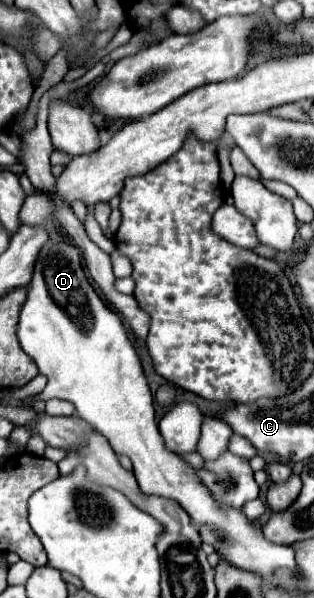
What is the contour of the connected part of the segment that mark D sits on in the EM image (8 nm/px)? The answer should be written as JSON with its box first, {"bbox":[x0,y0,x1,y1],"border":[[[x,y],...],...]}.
{"bbox":[18,236,298,580],"border":[[[52,236],[44,250],[38,256],[32,284],[28,286],[28,300],[22,306],[20,322],[18,322],[18,340],[24,348],[24,352],[36,362],[40,374],[48,378],[48,384],[44,392],[40,394],[42,400],[60,398],[68,400],[76,406],[76,412],[84,422],[88,422],[92,428],[96,428],[112,446],[116,454],[126,454],[134,464],[134,476],[140,484],[140,490],[144,494],[154,494],[160,498],[170,498],[178,502],[196,524],[202,542],[212,544],[214,550],[232,566],[254,572],[260,578],[268,580],[276,574],[276,570],[298,570],[294,560],[294,548],[282,546],[270,542],[260,526],[254,526],[254,520],[250,520],[242,510],[224,506],[222,502],[216,502],[210,490],[204,486],[204,482],[198,478],[196,470],[178,454],[170,452],[164,446],[164,440],[158,432],[156,424],[156,412],[152,404],[152,394],[146,382],[146,376],[142,372],[140,358],[128,338],[128,330],[120,318],[118,312],[110,310],[102,298],[96,294],[96,290],[90,286],[82,264],[80,264],[80,252],[76,246],[66,246],[58,236]]]}

